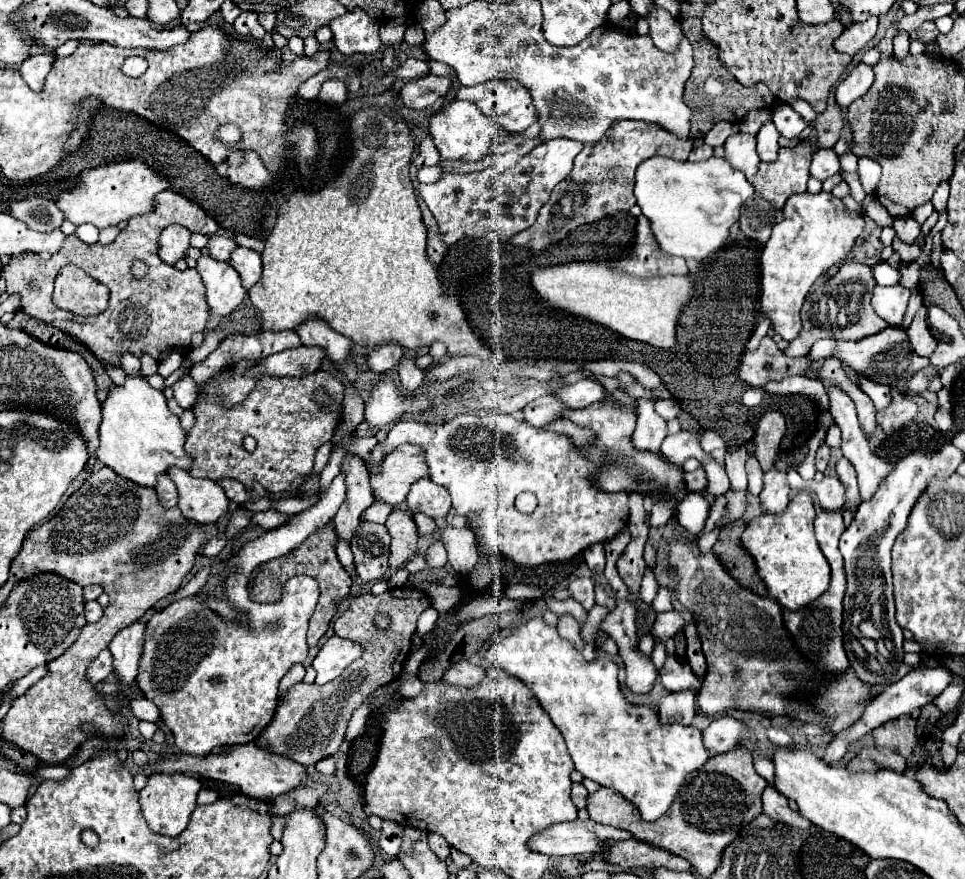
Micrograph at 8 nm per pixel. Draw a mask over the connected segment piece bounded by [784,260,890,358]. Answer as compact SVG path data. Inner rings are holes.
M846 260L838 274L824 282L822 288L810 292L802 306L802 332L796 340L788 344L784 350L786 356L806 356L812 344L820 338L834 338L834 340L860 340L872 334L878 334L890 328L872 308L872 294L876 288L876 280L872 268L854 260Z

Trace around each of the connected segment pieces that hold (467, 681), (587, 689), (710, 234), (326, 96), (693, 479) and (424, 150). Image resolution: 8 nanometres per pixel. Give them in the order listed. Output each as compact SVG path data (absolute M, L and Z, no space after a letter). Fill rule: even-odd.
M468 660L454 664L446 674L444 682L450 686L460 686L460 688L476 688L482 680L486 678L486 670L480 666L470 664Z
M532 618L508 638L498 640L486 652L486 658L490 664L510 672L512 676L518 676L532 688L544 712L562 732L576 770L582 772L584 778L590 778L600 786L618 790L624 798L638 806L640 816L644 820L660 818L672 804L674 796L678 794L678 788L682 786L686 774L698 770L712 758L702 742L702 732L698 728L682 724L662 726L652 706L632 704L630 700L624 698L624 694L620 692L618 668L614 662L610 660L584 662L584 658L574 650L574 646L562 640L556 628L548 626L542 618Z
M654 156L644 160L636 170L636 186L634 196L638 200L638 206L642 208L642 214L650 220L650 228L654 234L654 240L658 242L658 248L668 256L680 256L686 260L702 262L710 256L714 256L730 238L730 226L738 222L740 208L744 202L754 194L752 184L746 180L746 176L740 170L734 170L724 158L708 158L702 162L678 162L674 158Z
M327 80L321 87L318 98L328 104L344 104L346 102L346 86L340 80Z
M702 466L698 470L686 474L686 486L690 492L702 492L706 488L706 484L708 484L708 480L706 480L706 472Z
M428 136L428 138L424 138L424 140L420 142L418 156L416 156L416 160L414 160L410 166L410 177L412 178L414 186L416 185L415 177L417 177L420 168L422 168L422 166L430 166L430 164L438 164L438 162L440 162L438 150L436 150L436 146L434 146L434 142L432 142L432 136Z

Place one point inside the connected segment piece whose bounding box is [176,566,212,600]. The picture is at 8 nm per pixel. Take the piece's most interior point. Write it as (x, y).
(197, 582)

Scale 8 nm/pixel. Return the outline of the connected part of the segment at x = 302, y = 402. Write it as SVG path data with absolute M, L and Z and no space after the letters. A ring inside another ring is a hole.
M316 372L316 374L308 374L308 376L300 376L300 378L264 376L258 380L258 386L246 398L246 402L242 402L230 410L222 410L222 406L210 404L210 402L198 402L192 408L196 422L184 444L186 454L192 458L192 466L188 472L196 478L210 478L210 480L234 478L234 480L240 480L248 488L252 488L254 484L260 484L272 494L286 492L294 480L304 478L312 472L316 450L332 438L332 434L338 426L338 406L342 404L342 400L344 400L344 386L332 374ZM316 390L326 390L326 394L334 400L334 404L322 406L320 402L316 402L314 400ZM246 436L252 436L256 440L254 452L248 452L244 448Z

